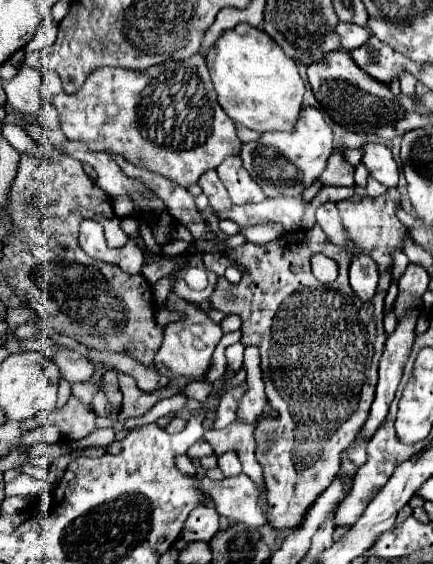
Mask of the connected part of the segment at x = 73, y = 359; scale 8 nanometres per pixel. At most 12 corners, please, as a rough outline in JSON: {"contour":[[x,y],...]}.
{"contour":[[60,347],[54,363],[70,383],[92,383],[94,367]]}

